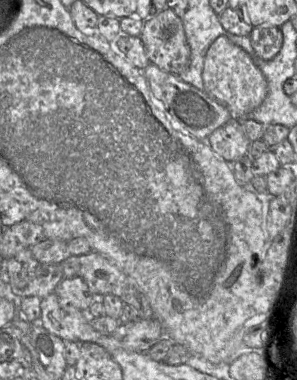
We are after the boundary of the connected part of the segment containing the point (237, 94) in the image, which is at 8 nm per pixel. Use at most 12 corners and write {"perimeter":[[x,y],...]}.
{"perimeter":[[226,36],[210,45],[204,91],[232,119],[268,94],[252,57]]}

